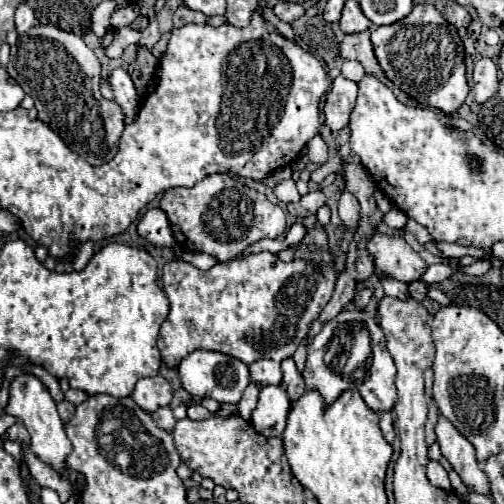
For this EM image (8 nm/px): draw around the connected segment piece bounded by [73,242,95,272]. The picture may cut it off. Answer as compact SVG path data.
M85 242L85 244L81 246L77 258L73 260L73 268L75 268L77 272L81 272L81 270L89 264L89 260L91 260L91 256L93 256L93 248L95 248L93 242Z

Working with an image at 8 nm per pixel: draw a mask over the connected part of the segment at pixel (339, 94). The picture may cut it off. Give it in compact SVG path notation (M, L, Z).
M337 76L331 84L331 90L327 92L325 100L325 124L333 130L339 132L343 126L349 124L349 116L355 108L357 100L357 84L351 80L345 80L343 76Z

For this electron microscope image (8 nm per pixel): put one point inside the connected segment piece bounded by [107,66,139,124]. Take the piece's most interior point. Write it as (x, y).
(126, 96)

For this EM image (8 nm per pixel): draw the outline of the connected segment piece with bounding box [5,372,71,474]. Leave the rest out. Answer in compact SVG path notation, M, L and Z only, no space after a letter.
M19 374L11 380L9 384L9 402L5 406L5 414L19 418L25 428L31 434L31 450L47 464L51 464L57 472L65 474L65 458L71 452L71 442L65 436L65 428L63 428L63 420L57 414L55 408L55 400L51 398L51 394L45 390L43 382L33 376L33 374Z

